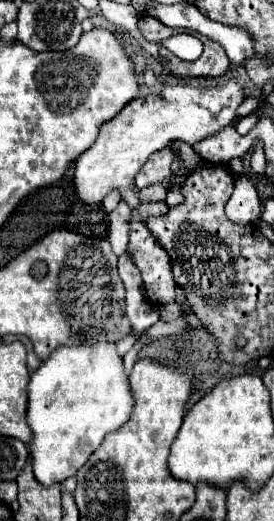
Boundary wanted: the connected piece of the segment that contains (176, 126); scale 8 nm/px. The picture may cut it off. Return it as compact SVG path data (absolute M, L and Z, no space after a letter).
M229 79L225 87L213 87L199 91L189 85L165 87L165 97L147 97L129 101L113 119L101 125L95 143L77 157L73 171L73 187L81 203L99 205L111 191L119 191L121 199L133 209L137 207L139 195L135 191L135 175L145 165L149 155L165 149L169 141L183 141L195 145L197 141L221 131L231 125L235 111L245 97L239 91L237 79Z

